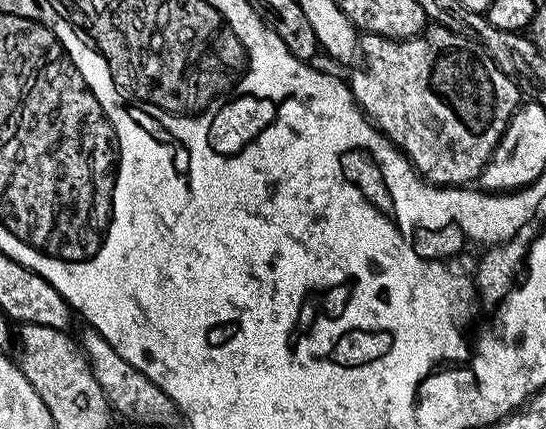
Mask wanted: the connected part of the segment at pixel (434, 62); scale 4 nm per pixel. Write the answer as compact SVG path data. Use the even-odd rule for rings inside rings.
M431 25L412 39L360 34L358 54L361 59L363 55L363 67L357 68L349 78L351 95L364 115L398 146L416 171L427 182L444 187L467 185L478 180L510 119L521 106L518 85L497 69L483 48L464 35Z

